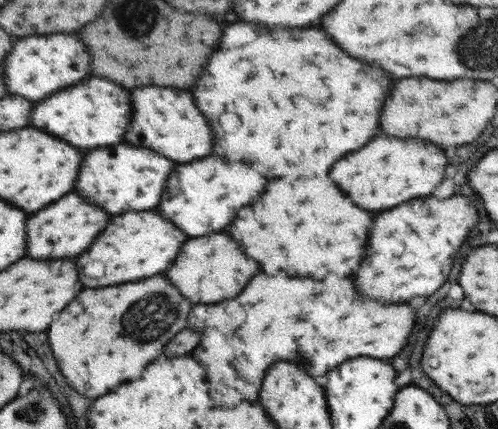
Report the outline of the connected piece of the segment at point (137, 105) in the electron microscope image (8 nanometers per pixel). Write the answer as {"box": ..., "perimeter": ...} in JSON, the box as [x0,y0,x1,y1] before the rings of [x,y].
{"box":[125,85,213,162],"perimeter":[[[147,85],[131,89],[131,132],[125,132],[125,140],[135,146],[147,146],[177,162],[191,162],[193,158],[205,158],[213,152],[211,128],[203,112],[197,108],[190,89],[176,89],[159,85]]]}

